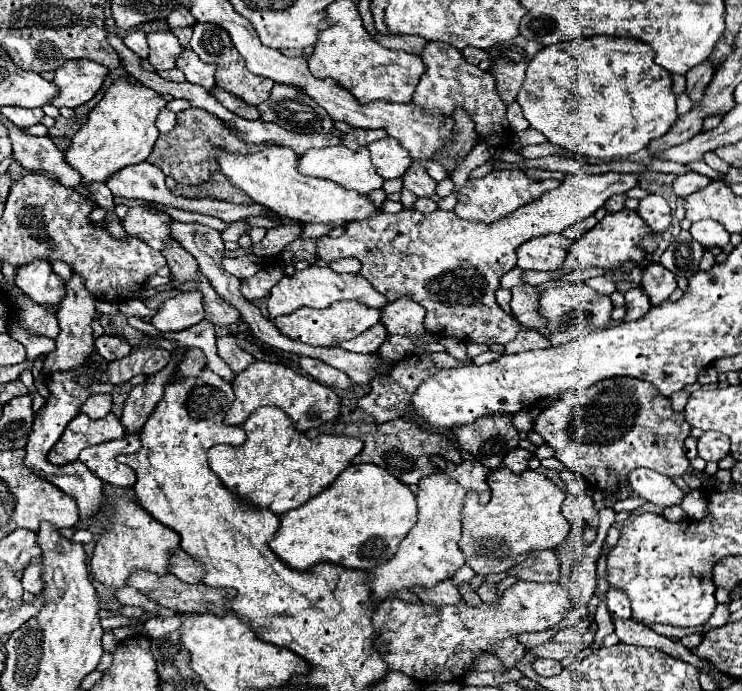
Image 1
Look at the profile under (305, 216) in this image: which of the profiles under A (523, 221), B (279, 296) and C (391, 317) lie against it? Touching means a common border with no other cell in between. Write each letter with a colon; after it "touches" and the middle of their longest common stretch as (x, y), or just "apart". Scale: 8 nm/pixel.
A: touches (362, 219)
B: apart
C: apart

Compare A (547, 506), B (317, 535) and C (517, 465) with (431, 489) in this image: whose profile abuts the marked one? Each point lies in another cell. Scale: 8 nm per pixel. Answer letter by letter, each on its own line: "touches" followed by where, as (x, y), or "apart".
A: touches (460, 538)
B: touches (402, 538)
C: apart

